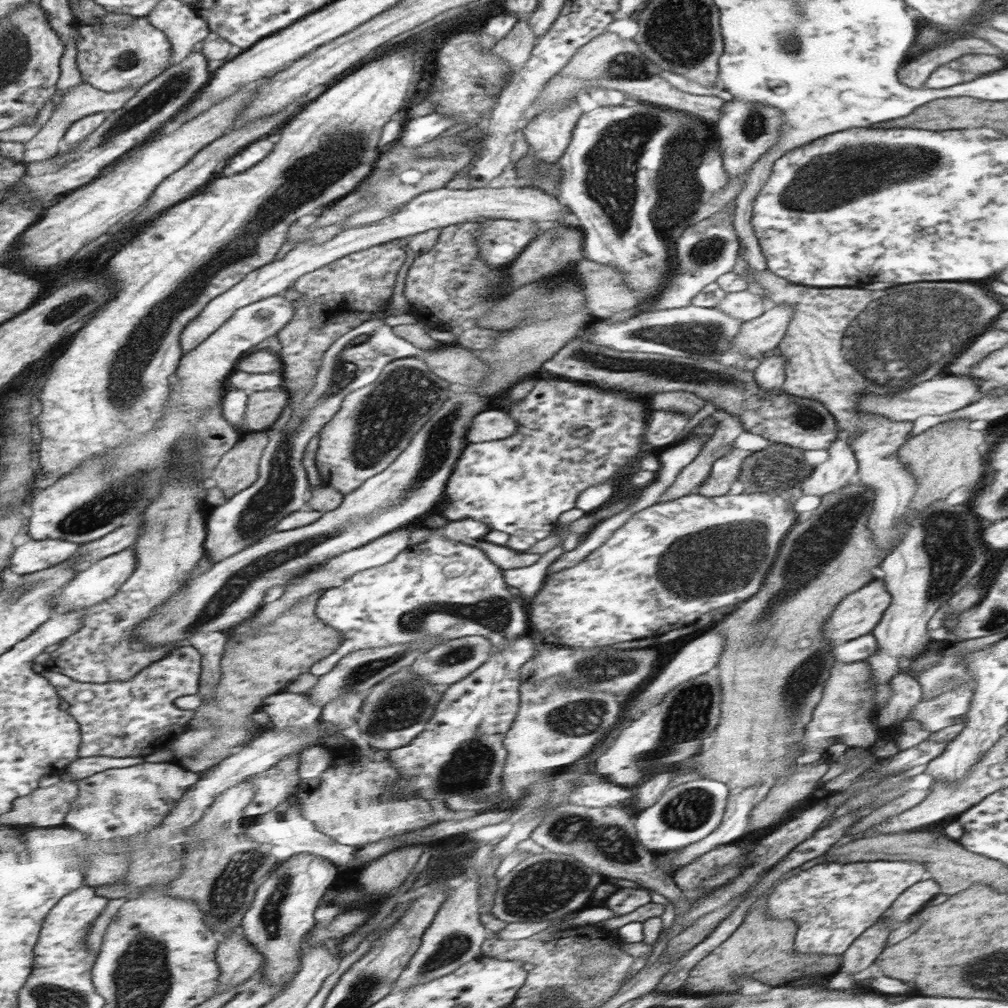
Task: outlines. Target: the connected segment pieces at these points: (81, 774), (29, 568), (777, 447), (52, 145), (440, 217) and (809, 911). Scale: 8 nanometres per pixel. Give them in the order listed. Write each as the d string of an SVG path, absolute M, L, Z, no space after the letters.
M90 757L90 758L80 758L74 764L71 764L70 768L66 771L68 773L72 772L76 775L78 781L84 780L85 778L90 778L99 772L104 772L106 770L115 768L128 768L130 766L136 766L138 764L146 764L147 758L142 757Z
M49 539L23 541L16 554L11 558L9 572L16 577L35 572L46 571L47 568L66 563L79 554L82 546L68 540Z
M767 443L765 449L757 451L749 456L741 465L740 482L743 482L747 492L780 492L780 488L792 488L792 484L801 483L804 476L812 476L813 468L805 461L803 449L799 449L784 443Z
M88 82L76 86L70 94L64 96L62 104L55 108L51 119L40 132L30 142L26 143L26 147L28 147L28 150L26 150L26 164L46 161L60 154L60 142L62 142L62 138L66 137L74 123L96 113L110 114L124 108L140 92L140 89L140 87L130 87L122 91L106 92Z
M516 185L491 188L490 186L482 188L472 188L470 190L450 190L442 187L435 191L426 191L412 199L406 204L406 207L399 208L399 212L388 218L380 219L379 222L368 225L354 225L354 227L344 227L342 233L326 243L316 244L312 241L300 243L296 249L291 250L280 260L272 261L258 271L252 272L236 288L218 296L188 324L187 330L182 335L184 356L202 346L212 334L216 334L222 325L225 325L240 309L262 302L272 296L283 295L288 291L292 284L297 284L298 280L306 274L315 270L320 270L340 258L346 258L354 252L360 252L362 249L378 244L389 244L400 238L406 238L418 233L426 232L432 228L444 228L458 223L472 222L482 220L482 218L510 219L520 220L529 218L538 222L546 220L560 221L567 223L572 227L580 228L576 221L574 213L563 206L556 195L546 194L542 188L520 187Z
M874 860L851 863L819 863L809 870L804 870L789 880L777 885L766 903L767 916L774 920L796 920L799 925L795 936L796 950L800 954L841 955L848 950L852 942L861 936L867 928L874 926L895 901L908 888L927 880L926 864L916 860Z

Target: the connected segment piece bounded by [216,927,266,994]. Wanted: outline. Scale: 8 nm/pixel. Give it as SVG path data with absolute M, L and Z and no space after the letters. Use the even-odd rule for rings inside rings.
M243 927L219 943L220 968L224 970L223 982L218 994L238 988L250 980L266 962L266 956L258 951L245 936Z

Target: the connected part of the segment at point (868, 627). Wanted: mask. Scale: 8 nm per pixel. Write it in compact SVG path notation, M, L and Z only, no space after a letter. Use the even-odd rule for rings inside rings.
M882 576L859 588L856 592L848 594L832 611L828 624L824 627L824 639L828 640L830 645L835 646L837 640L846 642L871 633L883 618L884 611L891 606L891 600L892 595Z

